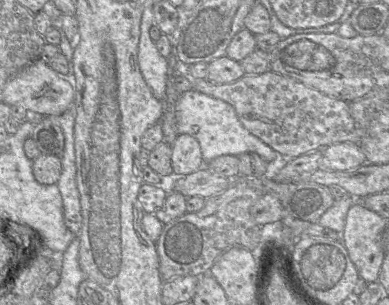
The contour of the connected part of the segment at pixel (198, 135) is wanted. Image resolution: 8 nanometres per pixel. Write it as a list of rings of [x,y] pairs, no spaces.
[[[194,89],[181,93],[176,104],[178,134],[192,135],[200,144],[204,165],[222,155],[240,155],[253,152],[265,161],[277,157],[277,151],[251,134],[239,121],[235,109],[225,101]]]

